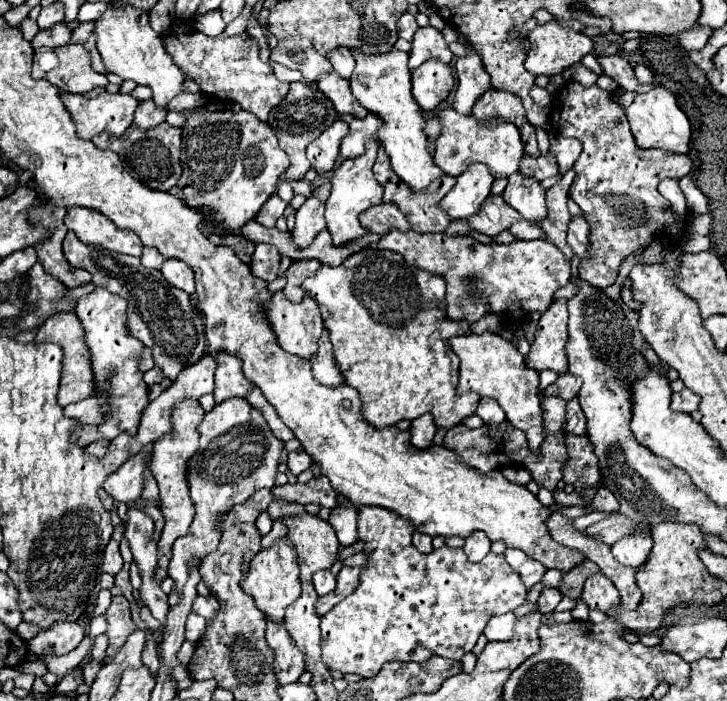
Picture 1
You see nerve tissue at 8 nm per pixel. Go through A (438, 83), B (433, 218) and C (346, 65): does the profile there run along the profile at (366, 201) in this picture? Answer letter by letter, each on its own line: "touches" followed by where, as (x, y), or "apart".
A: apart
B: touches (375, 176)
C: apart

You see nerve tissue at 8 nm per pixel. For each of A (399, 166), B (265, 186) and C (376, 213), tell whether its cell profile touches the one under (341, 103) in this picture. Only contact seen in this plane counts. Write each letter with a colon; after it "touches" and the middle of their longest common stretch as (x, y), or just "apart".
A: touches (356, 97)
B: apart
C: apart

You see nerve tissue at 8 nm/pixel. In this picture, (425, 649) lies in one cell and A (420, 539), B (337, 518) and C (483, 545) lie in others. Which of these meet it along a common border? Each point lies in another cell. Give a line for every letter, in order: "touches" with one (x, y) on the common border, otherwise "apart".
A: touches (416, 547)
B: touches (357, 523)
C: touches (468, 557)

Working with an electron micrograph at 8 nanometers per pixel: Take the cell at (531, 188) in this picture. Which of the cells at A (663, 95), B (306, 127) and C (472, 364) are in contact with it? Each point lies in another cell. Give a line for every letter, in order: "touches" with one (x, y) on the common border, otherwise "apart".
A: apart
B: apart
C: apart

